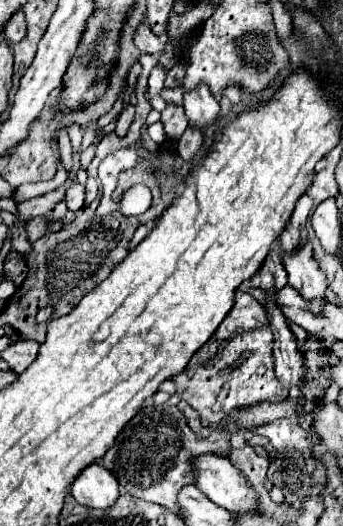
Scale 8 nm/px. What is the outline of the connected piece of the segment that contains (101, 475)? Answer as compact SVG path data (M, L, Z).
M92 463L74 479L72 495L80 505L104 509L118 499L120 491L114 475L100 463Z

